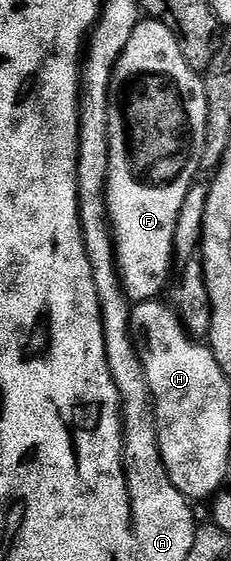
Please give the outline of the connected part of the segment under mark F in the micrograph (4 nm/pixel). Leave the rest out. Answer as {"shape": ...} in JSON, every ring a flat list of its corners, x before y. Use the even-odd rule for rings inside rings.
{"shape":[[143,20,132,32,132,40,128,40,128,48,120,56,120,60,114,69,114,79,110,85,110,123,108,124,108,140,110,141,110,179,106,185,106,199,110,205,110,228,114,232,114,247,118,253,118,271,122,277,122,283,126,288,126,295,131,303,152,302,163,297,166,285,170,282,170,273,176,270,174,256,174,237,176,236,176,220,180,220,180,208,184,204,184,196,192,188,194,179,199,177,203,169,204,148,206,147,206,129,208,128,208,96,206,95,206,83,199,71,193,70,184,60,184,52,180,52,178,35,165,21,149,22]]}

